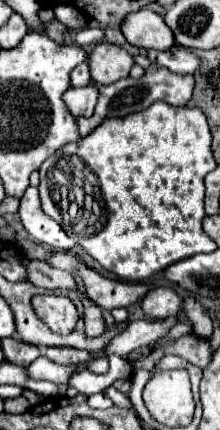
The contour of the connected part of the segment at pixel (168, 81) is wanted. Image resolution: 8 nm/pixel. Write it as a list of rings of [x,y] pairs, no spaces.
[[[151,66],[145,70],[145,76],[135,80],[135,78],[123,78],[123,80],[117,80],[109,86],[97,86],[101,96],[99,96],[99,102],[95,106],[95,114],[87,120],[87,118],[77,118],[77,126],[79,126],[79,138],[85,138],[87,134],[91,134],[91,130],[95,130],[103,120],[107,118],[123,118],[123,116],[129,116],[133,112],[139,112],[139,110],[145,110],[149,108],[153,102],[157,100],[163,100],[171,106],[187,106],[189,98],[191,98],[191,92],[193,92],[193,76],[189,74],[173,74],[169,72],[167,68],[163,66]]]

